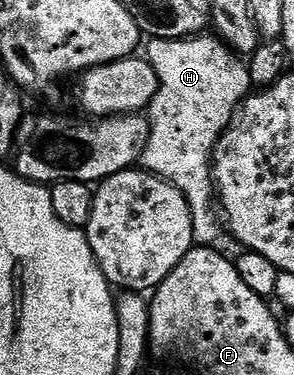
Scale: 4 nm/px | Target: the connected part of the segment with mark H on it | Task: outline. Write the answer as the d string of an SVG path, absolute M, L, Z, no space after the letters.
M200 34L186 40L151 38L146 41L146 44L145 59L151 63L157 74L159 89L145 112L149 127L146 129L141 149L141 164L146 171L152 172L154 176L160 176L162 180L169 182L181 192L191 211L195 244L211 246L216 243L214 240L219 236L219 228L221 232L221 220L213 207L211 152L215 149L215 144L221 138L221 134L229 126L232 114L248 95L252 87L251 76L247 72L246 63L222 40L211 34Z

